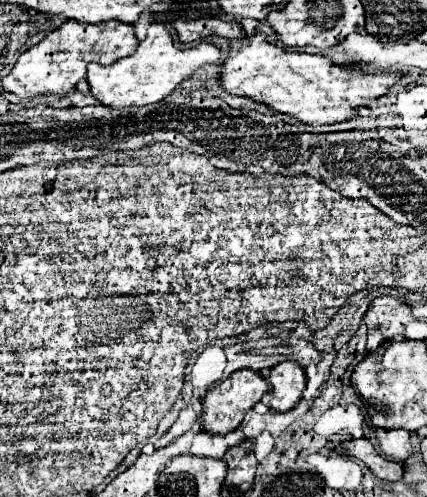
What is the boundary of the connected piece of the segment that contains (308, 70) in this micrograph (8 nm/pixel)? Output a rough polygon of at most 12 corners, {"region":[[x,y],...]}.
{"region":[[176,19],[230,39],[222,85],[304,123],[354,117],[400,73],[284,51],[236,21]]}

